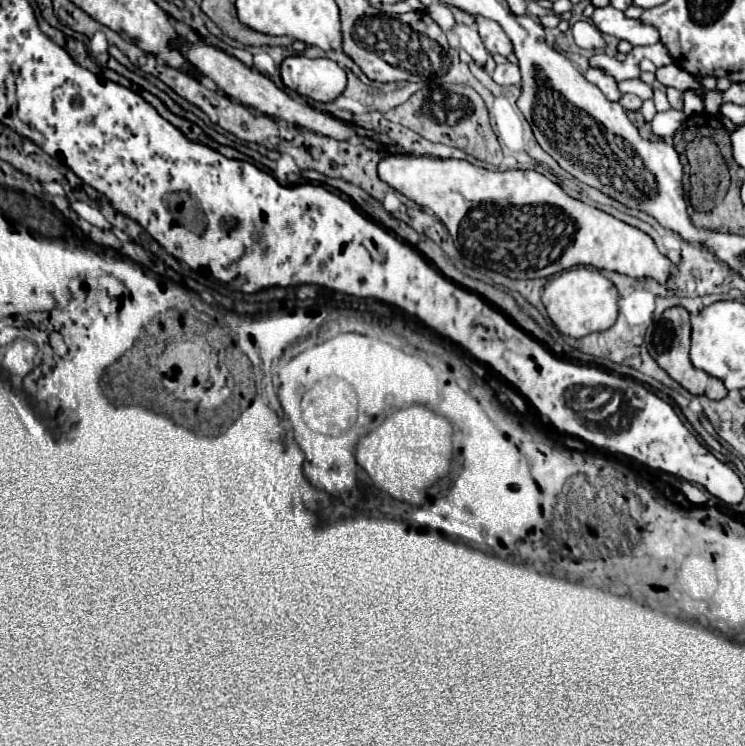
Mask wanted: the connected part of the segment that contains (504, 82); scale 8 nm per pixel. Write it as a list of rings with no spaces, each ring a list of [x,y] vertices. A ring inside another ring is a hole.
[[[505,62],[505,64],[497,64],[495,72],[493,72],[493,80],[501,86],[519,86],[521,82],[521,74],[519,74],[519,66]]]

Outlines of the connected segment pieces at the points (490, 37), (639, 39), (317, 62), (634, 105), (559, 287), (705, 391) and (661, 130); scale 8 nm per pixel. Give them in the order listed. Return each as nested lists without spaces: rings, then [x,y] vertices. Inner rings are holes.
[[[477,16],[477,26],[479,26],[479,36],[485,44],[485,48],[493,54],[501,54],[505,58],[509,58],[509,54],[513,54],[513,42],[509,40],[509,36],[505,36],[505,30],[495,22],[495,20],[487,20]]]
[[[613,6],[595,8],[591,20],[603,34],[615,36],[619,40],[627,40],[633,46],[647,46],[659,42],[659,32],[653,26],[641,24],[641,20],[625,18],[623,12]]]
[[[289,56],[281,64],[281,78],[289,90],[295,90],[301,96],[307,96],[317,102],[333,102],[345,90],[345,84],[347,84],[345,72],[329,58],[309,60],[305,56]]]
[[[623,94],[621,96],[621,100],[619,100],[619,104],[625,108],[625,110],[639,110],[641,108],[641,104],[643,104],[643,100],[639,98],[639,96],[635,96],[635,94]]]
[[[571,268],[553,278],[541,296],[549,318],[557,326],[557,330],[571,338],[581,338],[591,332],[609,330],[619,316],[619,292],[613,288],[613,282],[601,272],[591,268]]]
[[[675,306],[675,308],[667,308],[661,318],[653,324],[653,332],[651,336],[647,336],[647,350],[653,356],[653,360],[675,380],[679,382],[685,390],[689,390],[691,394],[701,394],[707,396],[711,400],[721,400],[727,396],[727,390],[723,386],[721,380],[699,372],[693,368],[691,360],[689,360],[689,334],[691,334],[691,324],[689,324],[689,314],[685,308]]]
[[[669,110],[665,114],[659,114],[655,116],[653,120],[653,132],[657,136],[671,136],[675,134],[675,130],[685,122],[685,114],[683,112],[675,112],[675,110]]]

